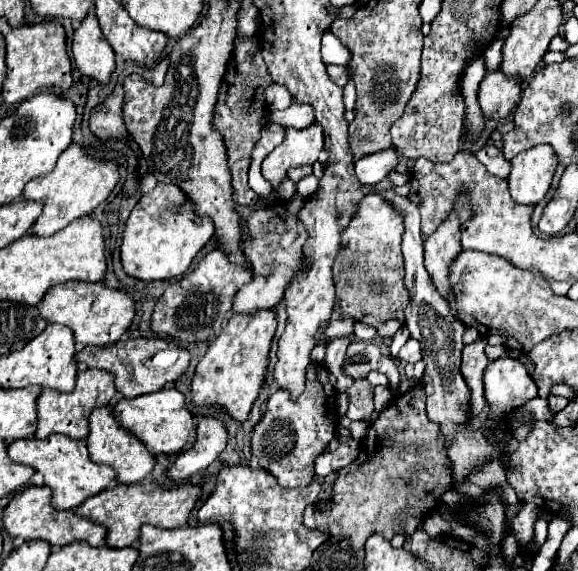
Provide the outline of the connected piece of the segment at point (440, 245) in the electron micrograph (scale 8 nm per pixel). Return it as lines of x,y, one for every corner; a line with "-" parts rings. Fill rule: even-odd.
459,192
459,200
447,220
443,220
437,232
425,240
425,268
441,296
453,296
449,286
449,264
461,252
461,226
471,216
471,202
467,200
465,192

